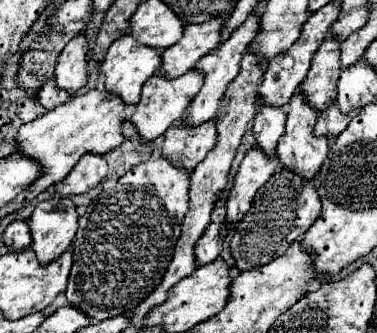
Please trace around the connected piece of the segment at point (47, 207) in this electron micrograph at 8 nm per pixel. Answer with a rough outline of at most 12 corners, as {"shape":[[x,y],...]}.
{"shape":[[70,198],[38,202],[30,220],[40,264],[56,260],[78,230]]}

